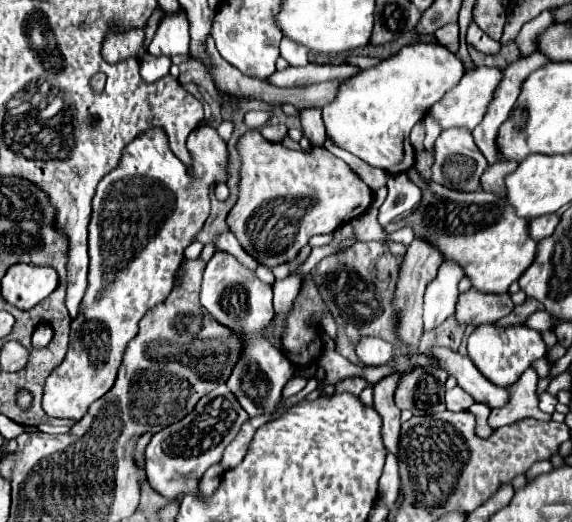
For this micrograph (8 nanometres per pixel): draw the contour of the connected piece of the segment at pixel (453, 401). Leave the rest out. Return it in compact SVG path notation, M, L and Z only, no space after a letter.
M461 387L447 389L445 401L447 401L447 409L449 411L467 411L475 403L473 397L469 393L465 393Z

